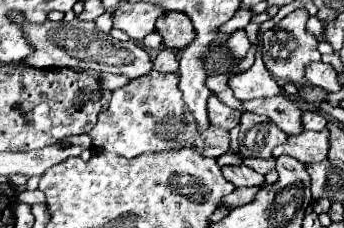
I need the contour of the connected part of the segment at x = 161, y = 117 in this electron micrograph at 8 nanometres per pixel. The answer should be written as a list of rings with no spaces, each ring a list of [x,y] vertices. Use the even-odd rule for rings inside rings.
[[[151,71],[143,77],[131,79],[125,87],[119,87],[111,93],[109,107],[99,113],[97,125],[87,133],[93,137],[93,147],[101,151],[111,151],[127,159],[141,153],[165,151],[189,145],[191,141],[207,157],[219,157],[229,151],[229,131],[209,127],[205,133],[197,133],[197,125],[191,113],[185,111],[181,101],[181,91],[177,89],[177,75],[163,75]]]

